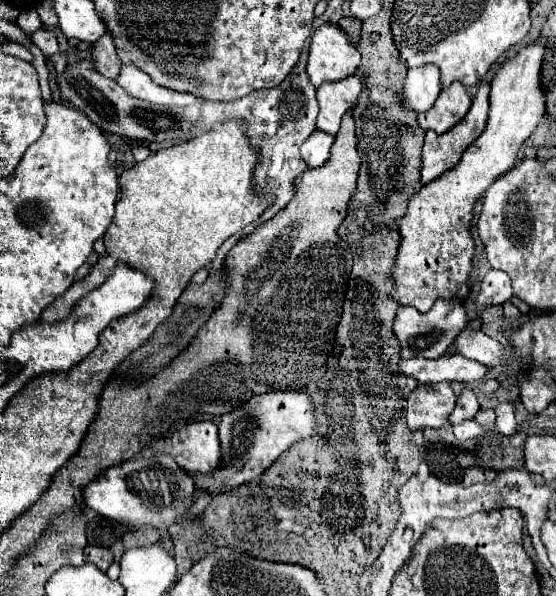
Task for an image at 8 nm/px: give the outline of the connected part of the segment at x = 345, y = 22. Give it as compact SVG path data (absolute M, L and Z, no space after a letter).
M345 17L345 19L339 21L339 27L349 35L353 45L359 43L359 39L361 39L361 21L357 21L353 17Z

